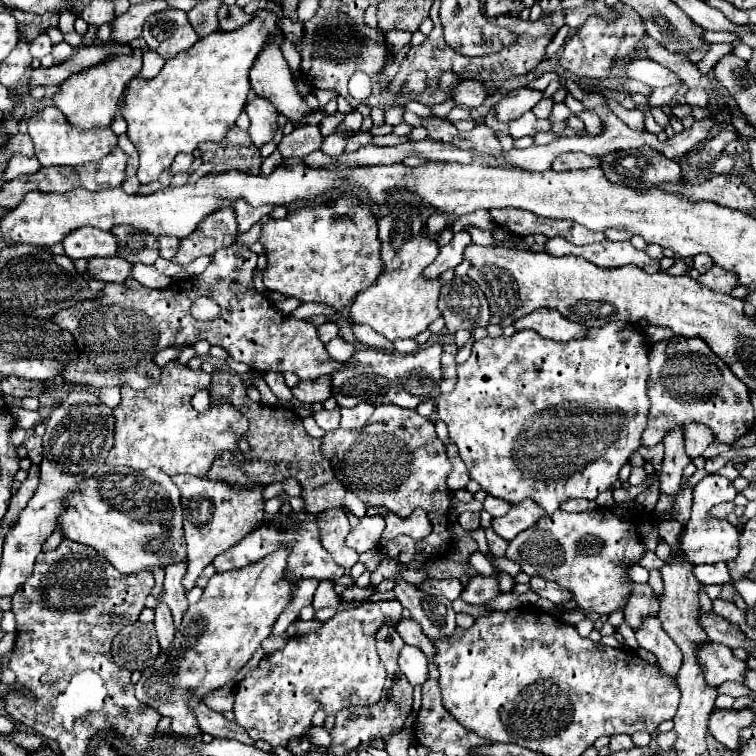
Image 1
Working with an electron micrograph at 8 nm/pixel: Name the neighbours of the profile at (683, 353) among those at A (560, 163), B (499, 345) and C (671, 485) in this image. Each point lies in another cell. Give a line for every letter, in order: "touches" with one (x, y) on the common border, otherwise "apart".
A: apart
B: touches (648, 394)
C: touches (670, 428)

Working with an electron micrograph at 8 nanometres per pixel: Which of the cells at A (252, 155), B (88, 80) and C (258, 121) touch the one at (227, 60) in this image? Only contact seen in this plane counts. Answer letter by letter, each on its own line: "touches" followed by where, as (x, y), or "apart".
A: touches (216, 141)
B: touches (129, 81)
C: touches (246, 101)

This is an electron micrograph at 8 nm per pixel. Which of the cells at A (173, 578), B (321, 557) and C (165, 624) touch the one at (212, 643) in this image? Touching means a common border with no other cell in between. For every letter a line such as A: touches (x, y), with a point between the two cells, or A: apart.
A: touches (183, 618)
B: touches (289, 564)
C: touches (173, 644)

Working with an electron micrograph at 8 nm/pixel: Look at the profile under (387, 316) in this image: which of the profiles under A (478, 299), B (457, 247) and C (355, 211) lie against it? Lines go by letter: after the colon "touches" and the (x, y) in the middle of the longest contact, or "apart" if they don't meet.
A: touches (438, 300)
B: touches (430, 264)
C: touches (382, 270)

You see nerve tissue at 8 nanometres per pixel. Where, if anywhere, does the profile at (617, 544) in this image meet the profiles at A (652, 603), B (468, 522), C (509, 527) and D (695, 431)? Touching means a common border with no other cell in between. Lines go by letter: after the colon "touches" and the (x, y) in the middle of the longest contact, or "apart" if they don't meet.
A: touches (629, 597)
B: apart
C: touches (528, 528)
D: apart

